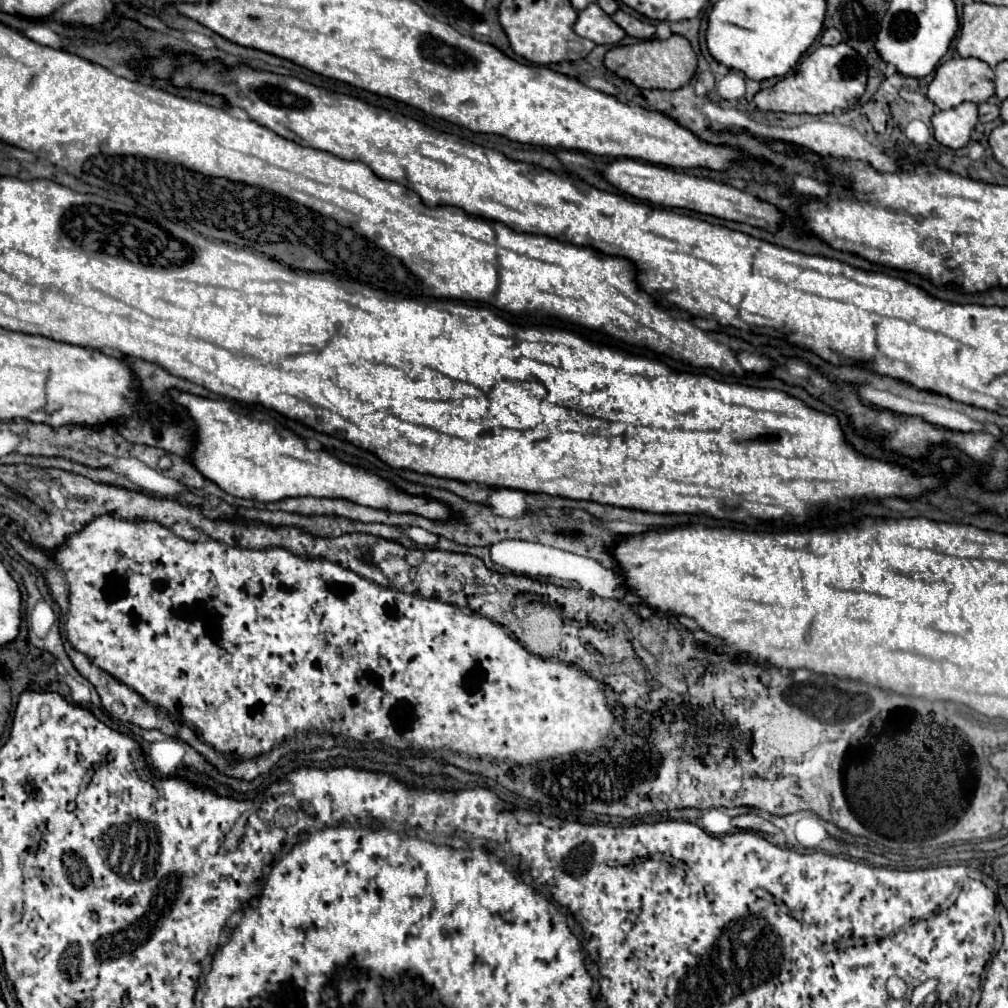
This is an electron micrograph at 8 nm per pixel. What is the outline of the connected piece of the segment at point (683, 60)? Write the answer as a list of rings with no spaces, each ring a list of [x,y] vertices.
[[[672,35],[666,41],[648,39],[648,41],[640,41],[640,43],[626,45],[626,47],[614,47],[606,53],[604,65],[610,71],[614,71],[618,77],[632,81],[636,87],[676,91],[694,77],[694,71],[698,67],[698,55],[694,53],[694,49],[686,37]]]

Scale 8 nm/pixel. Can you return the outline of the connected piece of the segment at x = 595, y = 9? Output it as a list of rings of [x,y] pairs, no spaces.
[[[590,3],[584,11],[578,13],[578,21],[574,25],[574,31],[580,37],[586,37],[594,43],[604,45],[616,45],[626,33],[612,21],[608,13],[604,13],[596,3]]]

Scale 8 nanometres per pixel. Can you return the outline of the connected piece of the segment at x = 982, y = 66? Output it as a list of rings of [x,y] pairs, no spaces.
[[[950,59],[936,69],[932,83],[928,85],[928,99],[940,109],[952,109],[964,101],[984,103],[994,95],[994,71],[980,59]]]

